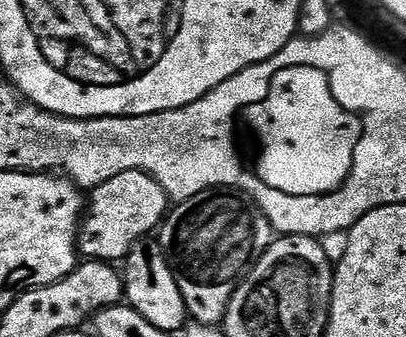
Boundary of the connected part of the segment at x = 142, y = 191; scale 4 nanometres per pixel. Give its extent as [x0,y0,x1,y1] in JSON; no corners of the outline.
[79,171,169,261]

